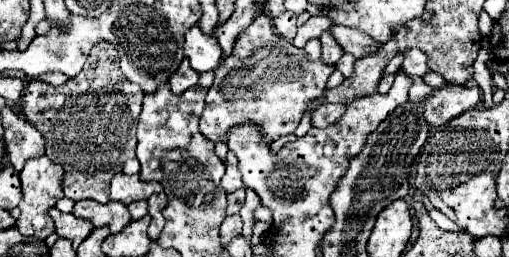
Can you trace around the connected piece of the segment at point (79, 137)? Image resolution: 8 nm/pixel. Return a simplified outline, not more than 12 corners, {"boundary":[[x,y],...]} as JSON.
{"boundary":[[95,44],[63,86],[27,84],[19,112],[75,202],[109,202],[135,156],[144,95]]}

